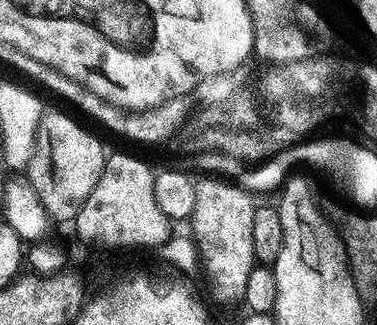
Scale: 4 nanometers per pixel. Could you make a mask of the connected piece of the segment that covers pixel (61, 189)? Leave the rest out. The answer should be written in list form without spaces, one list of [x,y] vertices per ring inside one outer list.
[[[46,112],[39,122],[34,151],[24,174],[51,219],[55,223],[70,224],[80,212],[84,200],[88,200],[88,192],[96,188],[96,180],[100,180],[107,157],[107,151],[102,151],[101,140],[89,134],[76,119],[66,114]]]

